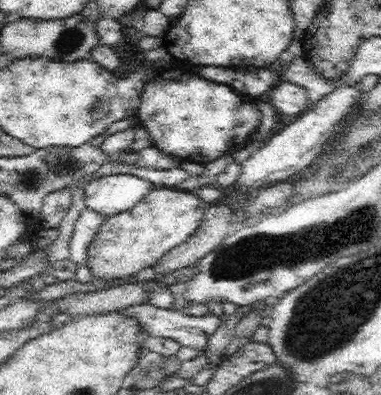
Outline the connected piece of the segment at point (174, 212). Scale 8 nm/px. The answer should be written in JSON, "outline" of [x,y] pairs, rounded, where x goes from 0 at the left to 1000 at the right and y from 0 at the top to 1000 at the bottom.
{"outline":[[[399,476],[352,527],[278,549],[247,603],[226,618],[220,668],[247,706],[294,711],[362,699],[504,597],[546,519],[499,484]]]}

